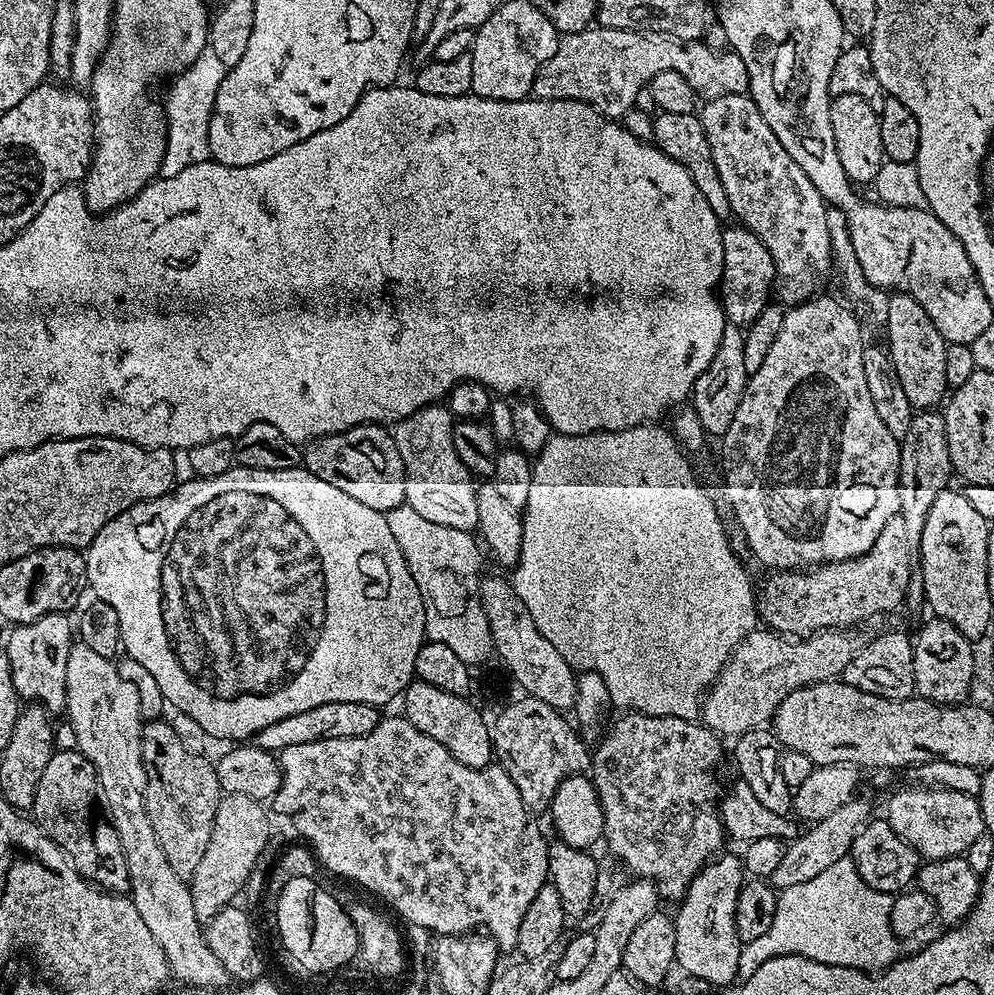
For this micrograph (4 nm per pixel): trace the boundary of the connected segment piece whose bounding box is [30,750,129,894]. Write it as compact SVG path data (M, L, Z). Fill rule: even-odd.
M79 750L53 751L46 770L42 770L30 812L40 829L66 853L78 875L105 892L124 894L129 891L122 842L111 823L102 819L98 807L96 768Z

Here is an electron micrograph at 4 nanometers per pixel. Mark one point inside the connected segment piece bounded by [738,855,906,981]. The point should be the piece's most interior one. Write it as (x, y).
(836, 919)

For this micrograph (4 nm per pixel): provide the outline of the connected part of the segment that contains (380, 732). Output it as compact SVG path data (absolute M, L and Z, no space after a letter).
M385 715L370 730L370 734L362 734L358 738L330 738L318 742L306 742L306 746L286 746L278 754L280 762L280 788L272 797L271 807L276 807L280 816L285 816L292 823L292 828L301 836L303 843L311 848L315 859L320 860L336 876L344 880L353 880L361 884L368 892L381 896L398 915L409 920L416 928L425 928L436 936L462 936L486 930L496 942L501 953L512 952L518 942L518 926L522 922L530 902L534 902L534 894L549 883L548 879L548 846L549 841L536 828L528 828L530 813L518 794L518 786L514 786L514 778L506 774L499 762L487 764L484 768L462 766L442 742L434 742L430 734L422 734L418 726L411 724L403 715Z

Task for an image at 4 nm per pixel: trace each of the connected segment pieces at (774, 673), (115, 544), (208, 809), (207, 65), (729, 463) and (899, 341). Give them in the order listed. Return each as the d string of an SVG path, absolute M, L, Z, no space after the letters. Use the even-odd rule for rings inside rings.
M826 628L803 638L789 638L771 630L753 630L747 638L732 652L732 657L720 672L719 678L704 694L702 701L702 720L721 738L735 738L755 728L763 728L775 716L778 706L794 690L802 686L817 684L823 680L839 677L846 670L848 663L858 654L862 640L852 636L851 631L843 628Z
M234 466L226 474L218 474L218 478L206 478L205 480L188 478L185 484L183 482L177 483L172 491L167 492L165 496L135 504L130 510L118 514L118 518L106 522L106 526L102 526L102 530L98 530L98 534L88 545L84 561L88 571L87 587L96 591L94 593L95 599L114 606L114 610L118 614L118 626L122 626L120 642L127 659L139 662L141 666L146 666L146 670L150 670L154 682L158 682L158 690L162 690L165 701L175 711L188 714L190 718L202 726L202 729L206 730L208 735L216 736L220 742L226 742L226 740L232 740L228 742L247 741L249 738L255 737L256 733L262 731L266 726L270 726L272 722L282 722L282 718L290 718L290 714L302 714L302 710L314 710L314 706L326 706L326 702L366 702L367 704L385 706L384 704L390 703L395 696L397 699L404 689L412 683L416 675L418 650L426 642L424 631L426 610L422 602L422 594L418 590L418 582L414 582L414 578L410 574L406 558L398 546L398 538L394 538L394 534L390 530L387 515L378 510L370 510L365 503L350 498L350 495L346 494L345 491L338 490L337 487L330 486L327 482L322 482L321 478L316 478L303 466L290 470L254 470L253 468Z
M163 719L147 721L140 729L140 741L142 762L146 770L144 801L150 826L154 826L158 846L162 846L166 862L174 866L179 876L191 878L194 870L198 870L198 862L202 862L202 854L206 854L206 846L210 846L210 834L214 830L214 814L218 814L218 806L222 799L216 765L208 756L192 756L190 751L182 746L182 741L175 734L171 723Z
M205 49L186 71L171 83L173 84L164 98L165 127L167 128L167 150L159 173L164 177L173 177L189 166L206 161L211 157L209 150L210 118L218 89L225 77L227 68L219 61L213 51Z
M828 295L814 296L785 311L782 330L778 330L774 346L770 346L762 366L749 375L742 402L738 402L738 410L734 410L734 422L730 422L730 430L726 430L719 441L724 488L728 491L732 512L740 523L739 531L746 538L749 553L753 557L756 555L768 570L807 570L866 554L870 546L874 546L878 534L882 534L882 526L886 526L886 522L890 522L900 510L900 442L890 430L886 430L882 418L878 418L878 410L874 410L874 401L870 399L870 389L866 387L866 370L862 370L862 354L866 347L864 332L856 321L857 313L847 303L839 304Z
M896 292L888 297L888 313L882 324L888 327L886 351L896 367L902 390L906 390L906 398L912 403L913 409L935 409L945 399L949 386L946 382L946 341L932 325L930 314L922 310L913 296Z

